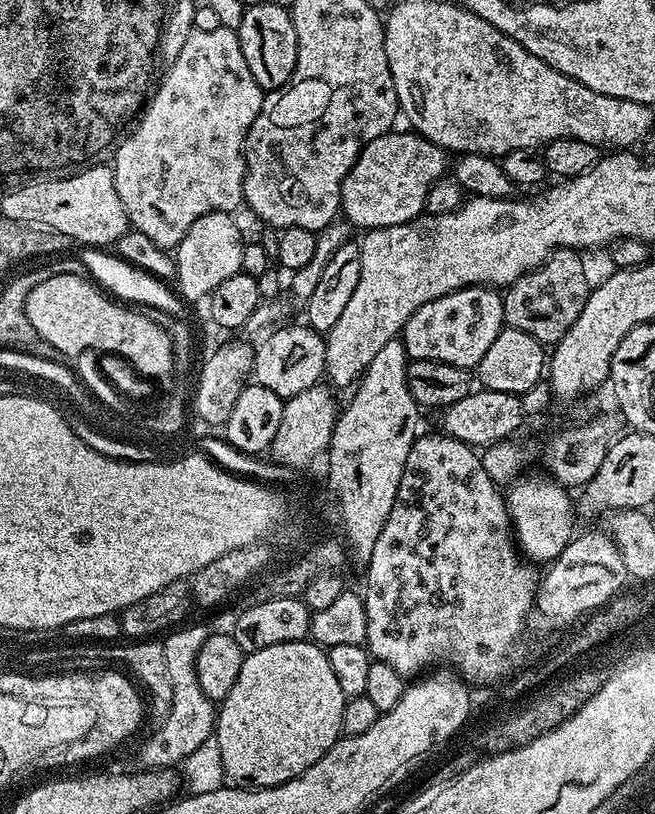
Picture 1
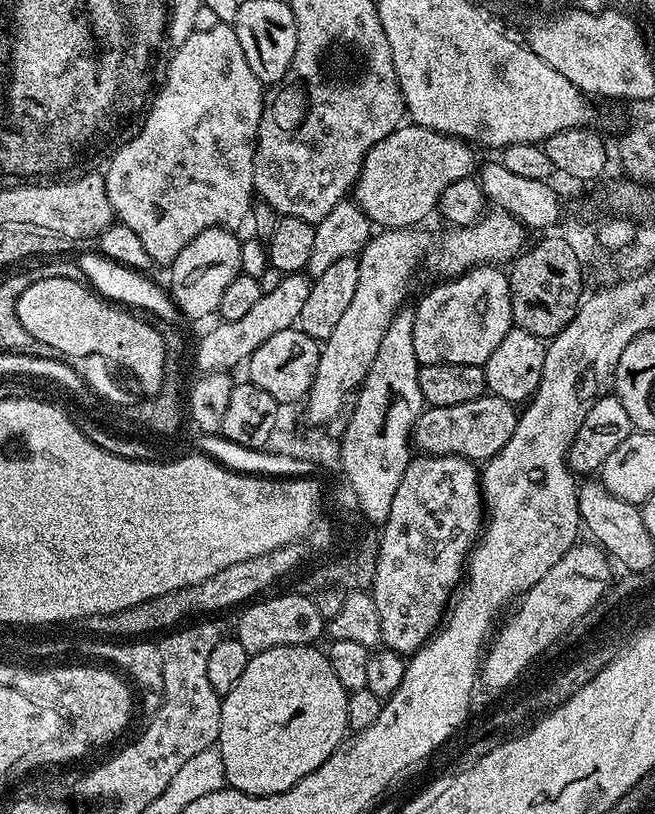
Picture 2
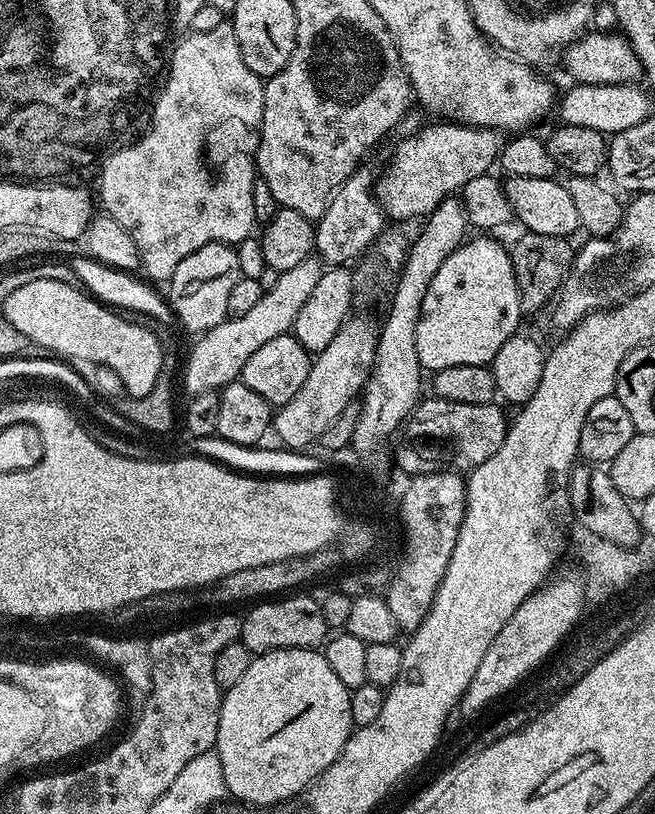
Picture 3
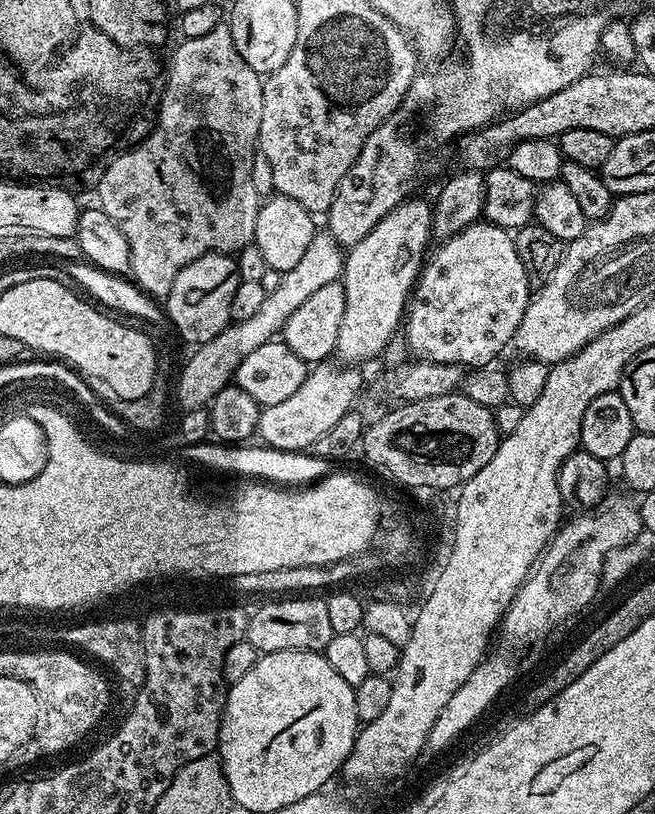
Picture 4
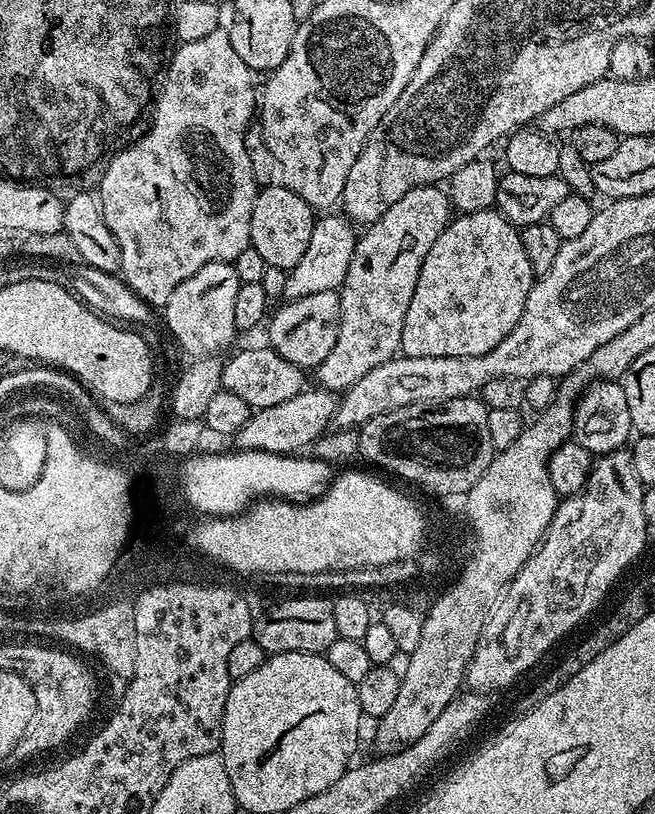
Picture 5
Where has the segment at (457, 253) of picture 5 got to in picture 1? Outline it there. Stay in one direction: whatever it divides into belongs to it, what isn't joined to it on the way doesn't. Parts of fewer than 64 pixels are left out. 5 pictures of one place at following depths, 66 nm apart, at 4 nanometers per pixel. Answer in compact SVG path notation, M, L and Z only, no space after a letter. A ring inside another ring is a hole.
M487 286L463 288L426 302L406 322L402 339L409 361L446 362L472 370L482 362L494 338L505 328L504 298L497 289Z

